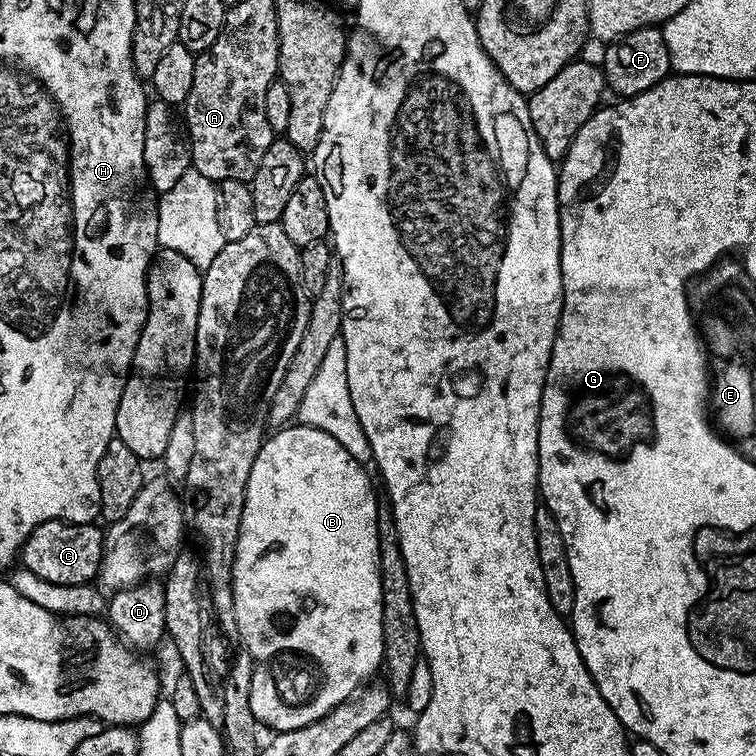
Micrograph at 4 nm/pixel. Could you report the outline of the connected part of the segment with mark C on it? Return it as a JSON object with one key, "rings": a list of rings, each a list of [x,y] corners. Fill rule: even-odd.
{"rings":[[[47,520],[38,526],[26,538],[20,547],[19,563],[30,574],[46,578],[46,582],[58,582],[62,586],[92,584],[99,577],[100,563],[104,557],[103,527],[95,528],[95,523],[72,524],[69,520]]]}

